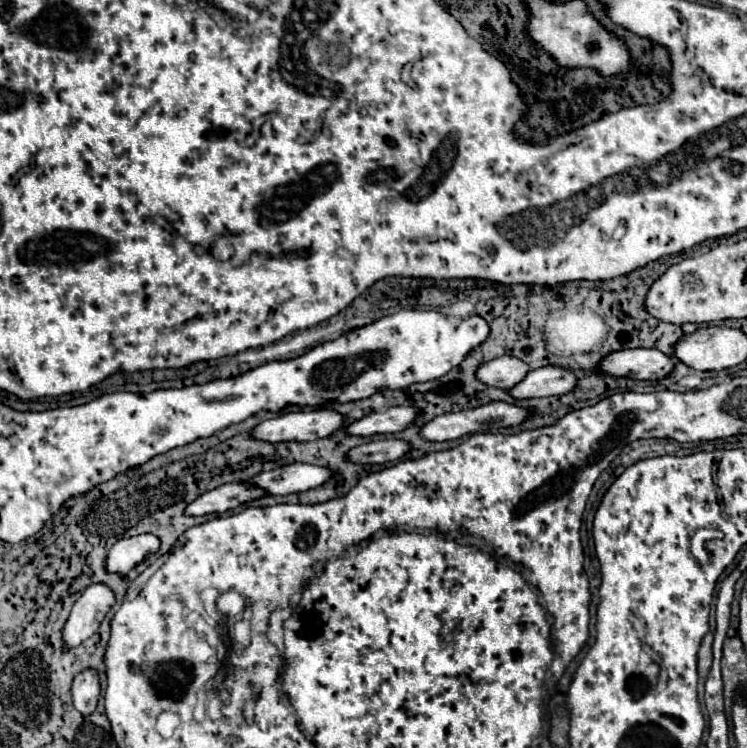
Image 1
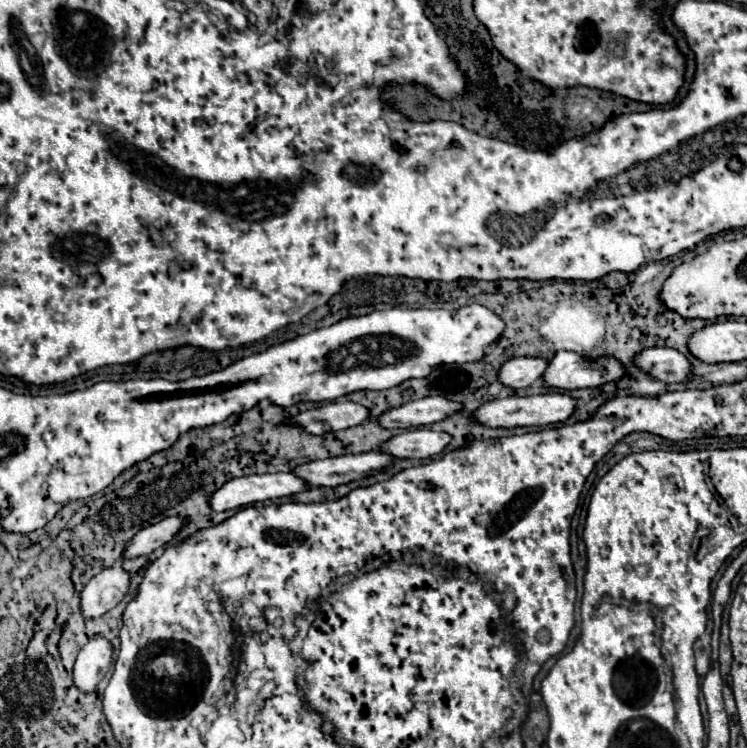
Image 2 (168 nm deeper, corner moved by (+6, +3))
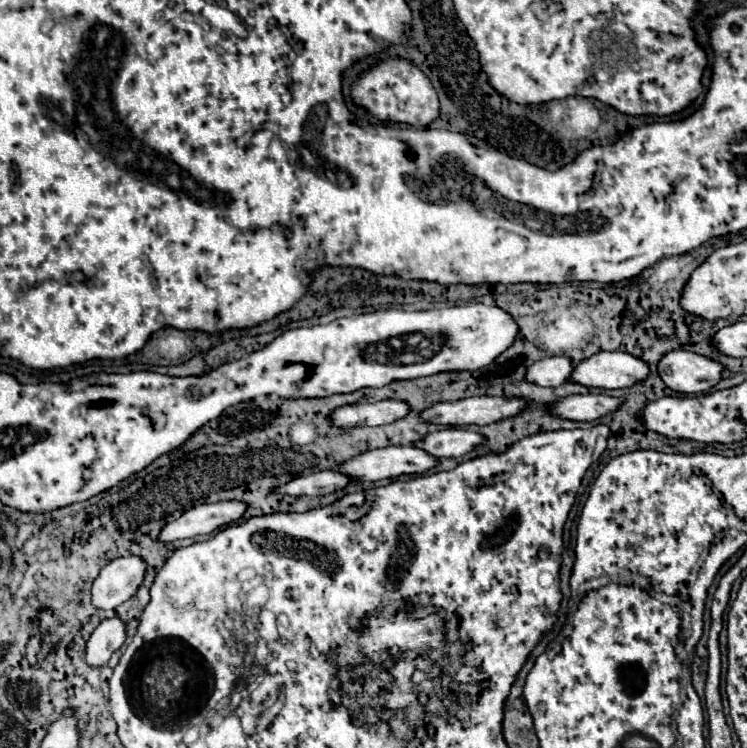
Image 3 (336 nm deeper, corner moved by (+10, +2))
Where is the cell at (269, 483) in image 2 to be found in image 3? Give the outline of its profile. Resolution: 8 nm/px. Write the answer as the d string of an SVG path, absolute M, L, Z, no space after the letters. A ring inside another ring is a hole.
M320 471L312 475L302 475L280 487L284 495L330 495L338 489L350 485L352 479L340 471Z

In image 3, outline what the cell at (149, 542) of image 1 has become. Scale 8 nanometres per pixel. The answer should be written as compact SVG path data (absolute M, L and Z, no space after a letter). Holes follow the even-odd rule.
M218 501L212 505L200 505L186 511L180 519L168 523L160 531L160 539L176 541L196 535L208 535L220 527L238 521L246 513L248 505L244 501Z

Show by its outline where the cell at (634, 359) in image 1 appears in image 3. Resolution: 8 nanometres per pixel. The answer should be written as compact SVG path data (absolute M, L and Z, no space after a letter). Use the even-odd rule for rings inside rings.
M670 351L658 365L662 381L676 393L702 393L722 381L724 365L692 351Z

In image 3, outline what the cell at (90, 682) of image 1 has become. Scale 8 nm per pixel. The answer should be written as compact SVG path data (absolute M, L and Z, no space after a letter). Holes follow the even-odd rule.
M120 617L104 619L96 627L86 645L88 663L102 667L104 663L108 663L112 653L124 645L124 641L126 641L126 623Z

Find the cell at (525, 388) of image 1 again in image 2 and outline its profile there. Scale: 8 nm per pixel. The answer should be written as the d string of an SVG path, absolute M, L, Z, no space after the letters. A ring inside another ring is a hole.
M556 352L546 366L542 380L550 388L576 390L614 382L620 376L624 376L624 368L616 358L586 360L574 352Z

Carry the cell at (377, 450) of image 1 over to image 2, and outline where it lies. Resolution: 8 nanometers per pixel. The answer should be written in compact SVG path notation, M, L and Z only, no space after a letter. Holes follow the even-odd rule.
M416 428L416 430L400 432L390 440L382 442L380 452L392 458L430 458L440 454L448 442L450 436L444 432Z

